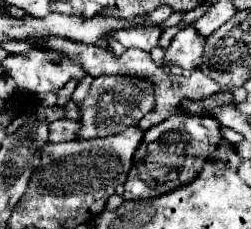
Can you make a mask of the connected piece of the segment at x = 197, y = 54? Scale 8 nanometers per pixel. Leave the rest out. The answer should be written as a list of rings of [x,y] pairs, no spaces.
[[[185,27],[181,29],[171,45],[165,49],[165,59],[161,69],[165,73],[169,73],[171,65],[179,65],[185,71],[193,71],[199,67],[201,63],[201,55],[203,55],[203,47],[205,47],[205,39],[201,35],[197,35],[195,27]]]

